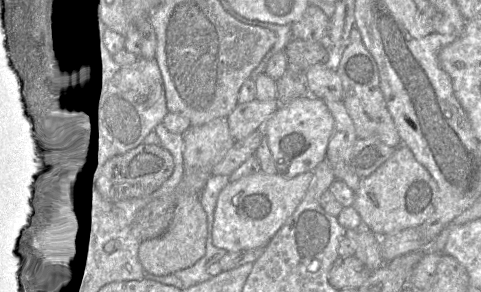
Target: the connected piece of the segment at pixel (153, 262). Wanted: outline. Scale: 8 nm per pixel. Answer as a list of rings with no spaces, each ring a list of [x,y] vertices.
[[[182,195],[176,202],[173,217],[167,230],[157,238],[140,243],[138,248],[139,262],[146,273],[158,276],[186,269],[204,256],[206,233],[206,214],[201,207],[199,196]]]

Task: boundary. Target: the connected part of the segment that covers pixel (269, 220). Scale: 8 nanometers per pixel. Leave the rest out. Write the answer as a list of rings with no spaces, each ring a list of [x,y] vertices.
[[[261,171],[229,182],[220,192],[214,210],[212,244],[227,252],[237,252],[263,247],[292,215],[305,196],[312,179],[306,172],[291,179]]]

